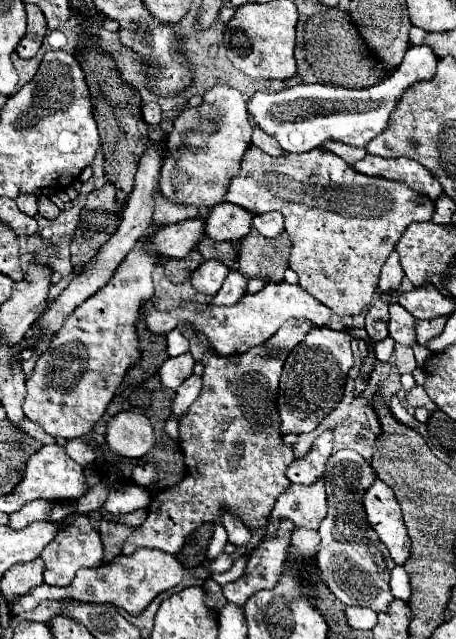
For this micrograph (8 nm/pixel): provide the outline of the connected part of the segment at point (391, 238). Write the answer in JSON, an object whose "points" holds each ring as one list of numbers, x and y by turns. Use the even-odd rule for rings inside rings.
{"points":[[250,145,248,153,244,153,240,175,234,177,224,201,236,203,254,215,280,211,286,219,286,231,292,241,290,269,298,273,300,287,328,305,340,317,358,315,372,303,380,269,390,251,396,247,404,229,412,221,430,221,434,213,434,203,414,193,404,183,358,173,344,159,326,149,312,149,300,155,284,153,280,157,270,157,258,147]]}

